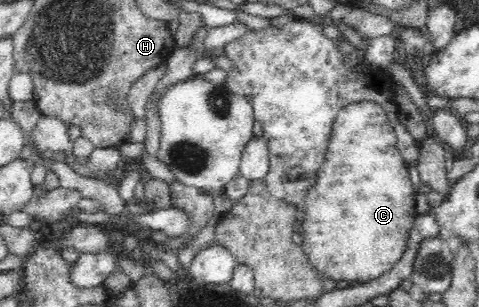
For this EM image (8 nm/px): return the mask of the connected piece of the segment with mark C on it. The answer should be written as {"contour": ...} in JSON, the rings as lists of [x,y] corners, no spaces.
{"contour":[[[371,101],[351,103],[338,111],[328,143],[328,153],[318,171],[316,182],[311,186],[302,206],[305,212],[305,217],[302,221],[303,239],[305,239],[303,241],[303,254],[306,256],[310,266],[317,269],[317,272],[325,275],[326,278],[335,280],[335,282],[347,281],[353,283],[357,281],[359,285],[364,286],[365,283],[372,282],[375,279],[381,278],[381,275],[387,274],[402,259],[408,245],[411,228],[415,225],[414,221],[418,216],[417,210],[415,210],[417,191],[413,188],[413,183],[409,178],[409,167],[406,166],[405,158],[401,156],[401,152],[396,145],[397,136],[393,126],[388,120],[386,111],[378,103]]]}

